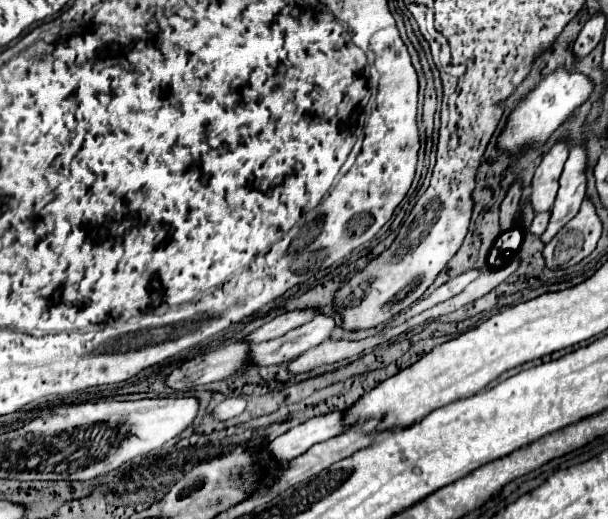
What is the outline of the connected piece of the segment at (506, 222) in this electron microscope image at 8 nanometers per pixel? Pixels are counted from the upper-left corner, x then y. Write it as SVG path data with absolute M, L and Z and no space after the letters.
M515 182L511 184L503 204L501 204L501 232L503 230L511 230L515 226L515 218L517 218L517 208L519 208L519 198L521 198L521 184Z

